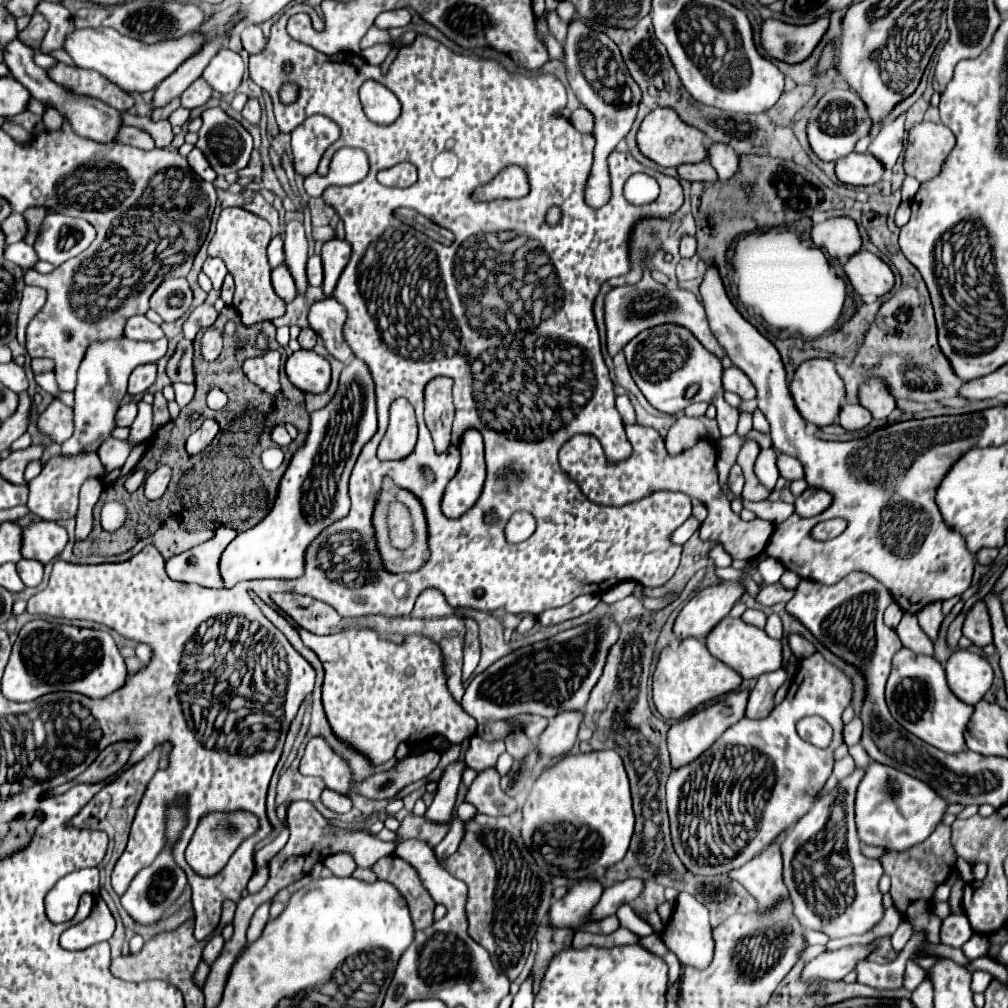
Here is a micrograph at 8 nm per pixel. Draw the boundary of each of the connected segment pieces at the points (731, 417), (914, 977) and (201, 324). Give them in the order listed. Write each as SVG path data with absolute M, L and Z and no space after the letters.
M657 326L645 330L637 338L633 338L623 348L623 352L635 384L639 386L639 390L653 408L671 416L679 416L683 414L685 406L693 402L715 404L721 438L736 432L737 408L729 406L723 400L721 360L707 352L697 338L687 334L687 330L683 330L681 326Z
M907 962L907 970L905 970L905 988L909 990L909 992L913 992L913 990L917 990L917 986L923 982L923 978L925 978L925 970L923 968L919 968L915 962Z
M205 302L205 304L197 306L197 308L189 314L189 318L183 322L183 338L193 340L199 330L205 330L205 328L213 326L213 322L217 320L217 317L218 313L217 310L213 308L213 304L207 304L207 302Z

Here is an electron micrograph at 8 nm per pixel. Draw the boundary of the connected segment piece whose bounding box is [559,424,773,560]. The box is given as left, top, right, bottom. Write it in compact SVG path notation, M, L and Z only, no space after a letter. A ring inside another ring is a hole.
M631 424L625 426L625 432L633 446L633 452L627 460L615 464L607 462L599 442L589 434L573 436L569 442L563 444L559 452L561 468L581 486L581 490L587 494L589 500L593 500L595 504L623 506L629 504L631 500L645 498L655 490L683 492L691 498L699 498L709 512L699 528L701 540L719 542L733 560L753 560L765 550L765 544L773 532L773 524L767 520L743 522L737 514L733 514L729 498L723 494L719 486L717 466L715 466L717 444L713 440L699 438L691 448L683 450L681 454L669 454L663 436L659 436L655 428L643 424Z

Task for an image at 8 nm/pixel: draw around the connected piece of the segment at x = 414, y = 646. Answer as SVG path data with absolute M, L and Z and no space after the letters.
M369 628L348 629L333 636L313 636L309 632L301 632L299 636L303 644L311 648L323 664L325 678L323 678L321 702L331 732L339 740L345 740L349 746L353 746L357 752L361 742L361 754L367 756L373 766L391 760L401 742L415 744L429 740L431 736L445 736L451 744L461 744L465 738L475 734L477 730L475 718L471 718L447 690L443 654L441 648L431 638L411 634L405 636L401 644L393 644L381 640L378 633Z

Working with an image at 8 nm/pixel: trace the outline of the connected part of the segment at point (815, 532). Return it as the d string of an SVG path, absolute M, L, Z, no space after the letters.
M827 520L827 522L817 524L811 530L811 536L815 536L815 540L827 540L827 538L837 536L843 530L845 530L845 522L843 520Z

